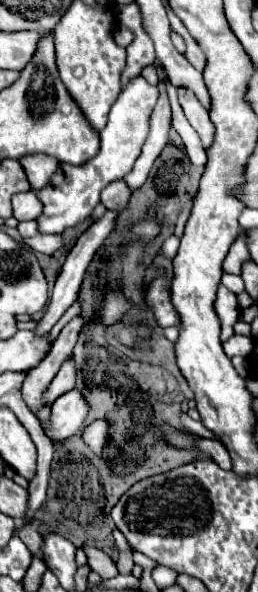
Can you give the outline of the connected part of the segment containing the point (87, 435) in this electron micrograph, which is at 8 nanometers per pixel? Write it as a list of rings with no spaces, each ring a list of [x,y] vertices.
[[[104,419],[94,421],[90,427],[86,427],[82,439],[94,453],[100,453],[108,441],[108,423],[104,423]]]

